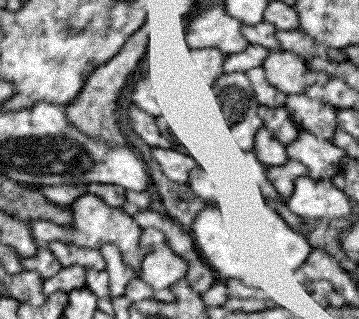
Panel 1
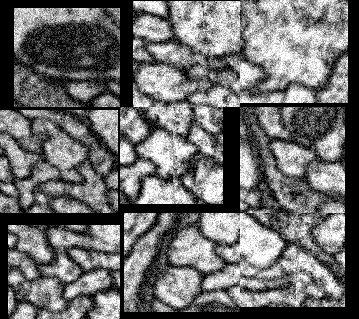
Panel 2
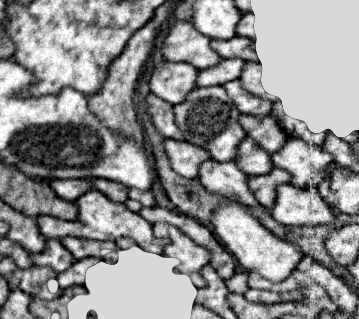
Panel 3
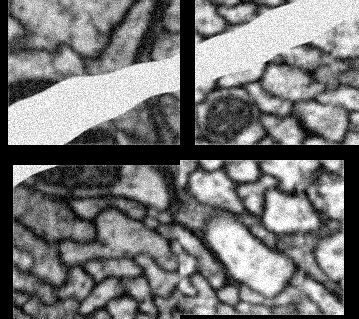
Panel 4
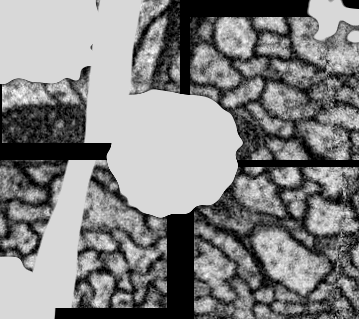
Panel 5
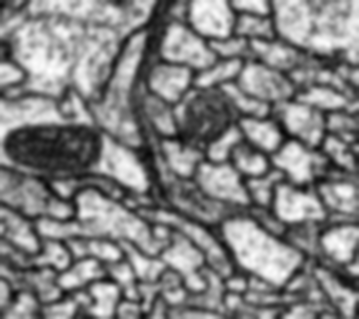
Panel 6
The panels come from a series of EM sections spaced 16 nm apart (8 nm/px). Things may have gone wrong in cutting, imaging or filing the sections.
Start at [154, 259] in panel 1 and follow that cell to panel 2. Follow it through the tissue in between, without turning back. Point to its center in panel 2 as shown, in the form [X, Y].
[64, 152]

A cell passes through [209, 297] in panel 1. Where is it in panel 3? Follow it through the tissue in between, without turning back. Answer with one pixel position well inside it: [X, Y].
[237, 284]

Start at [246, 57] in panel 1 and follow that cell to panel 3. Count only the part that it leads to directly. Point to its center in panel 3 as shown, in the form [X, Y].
[228, 69]

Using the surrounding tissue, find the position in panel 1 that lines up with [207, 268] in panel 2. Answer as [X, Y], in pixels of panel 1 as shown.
[230, 48]

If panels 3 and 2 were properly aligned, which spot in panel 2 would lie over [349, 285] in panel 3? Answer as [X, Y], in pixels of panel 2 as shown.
[335, 273]

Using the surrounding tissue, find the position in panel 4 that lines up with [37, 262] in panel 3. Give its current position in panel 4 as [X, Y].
[61, 295]

